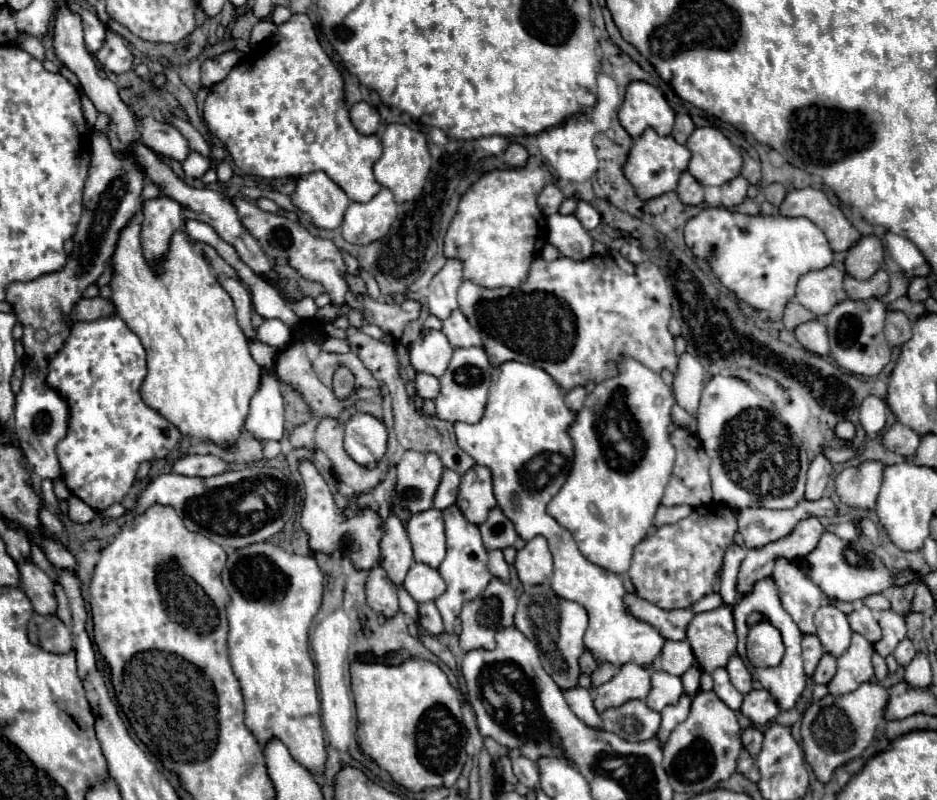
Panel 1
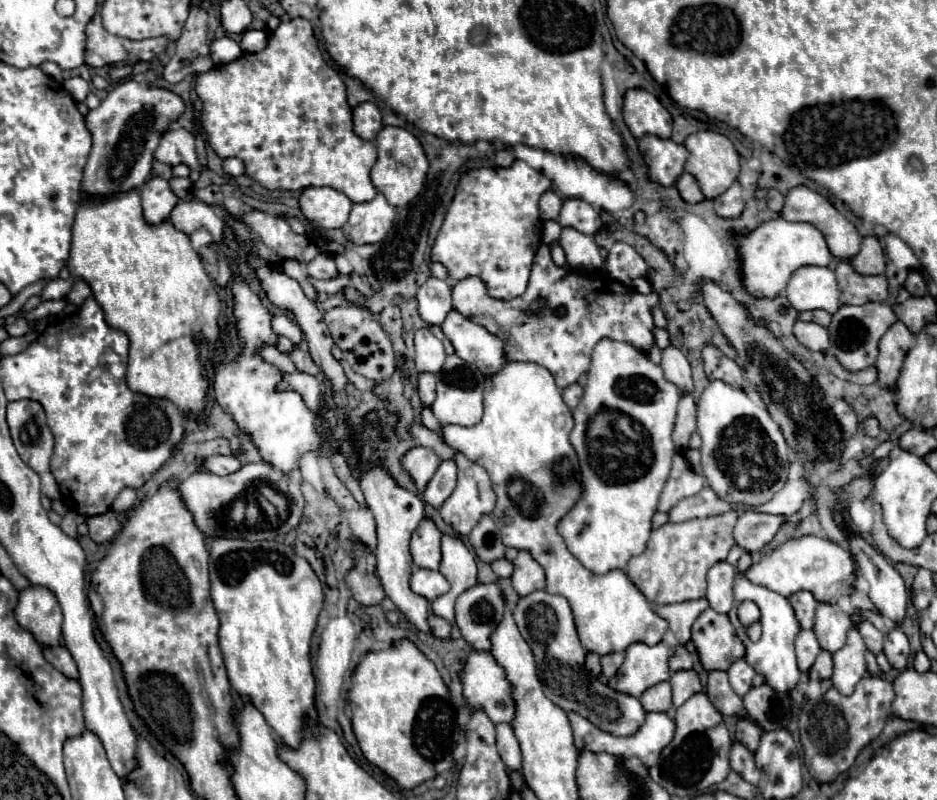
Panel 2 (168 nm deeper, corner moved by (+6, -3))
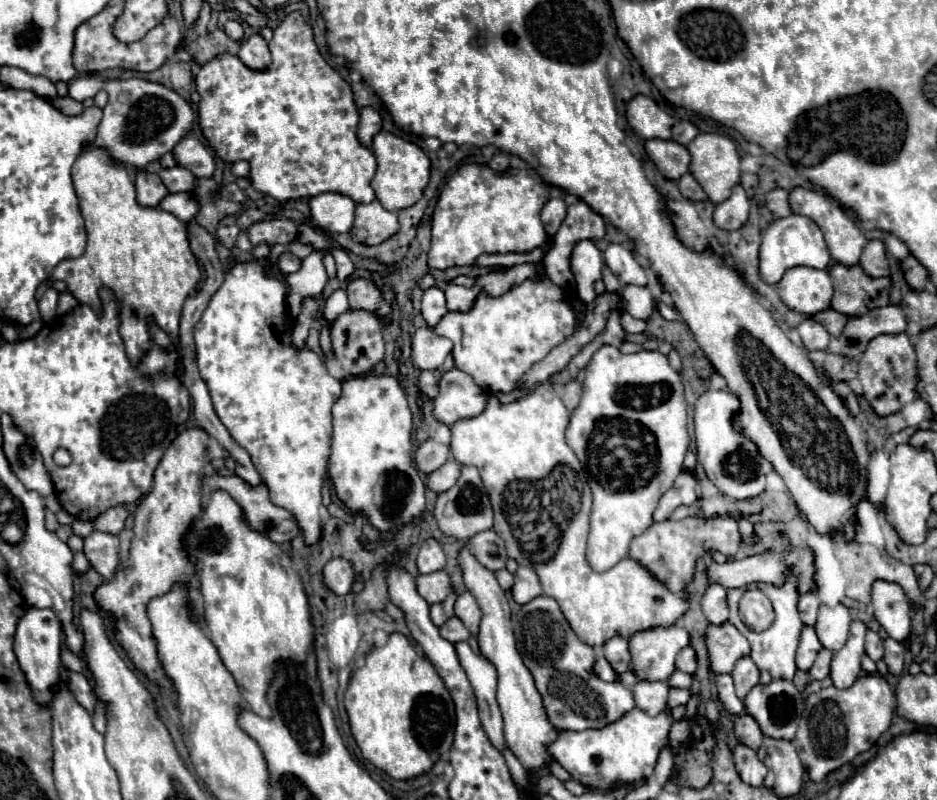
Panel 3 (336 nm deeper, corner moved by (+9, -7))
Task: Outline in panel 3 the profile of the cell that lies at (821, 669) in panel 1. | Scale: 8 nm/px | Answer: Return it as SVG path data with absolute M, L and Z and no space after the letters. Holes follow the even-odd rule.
M822 649L822 651L818 653L818 657L816 657L812 669L808 671L812 679L822 681L824 677L828 677L828 673L830 673L830 661L832 661L830 657L832 657L832 651L828 651L828 649Z

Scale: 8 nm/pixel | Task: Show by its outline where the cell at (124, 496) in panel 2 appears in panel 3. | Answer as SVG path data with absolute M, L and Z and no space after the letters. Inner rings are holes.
M116 505L116 507L110 507L108 511L104 511L98 519L94 519L94 527L104 533L120 533L124 529L126 517L128 517L126 507Z

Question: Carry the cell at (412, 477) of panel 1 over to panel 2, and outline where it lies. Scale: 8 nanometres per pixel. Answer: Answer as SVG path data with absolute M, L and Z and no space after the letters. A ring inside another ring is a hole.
M421 445L409 449L403 457L405 471L411 473L411 477L415 479L415 483L421 491L427 487L427 481L433 477L439 463L441 463L441 459L433 453L433 449L421 447Z

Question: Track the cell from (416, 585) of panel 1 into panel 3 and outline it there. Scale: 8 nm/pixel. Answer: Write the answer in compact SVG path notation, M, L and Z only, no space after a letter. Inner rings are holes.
M446 571L418 575L416 577L416 589L430 605L440 603L446 599L446 595L450 591L450 577Z

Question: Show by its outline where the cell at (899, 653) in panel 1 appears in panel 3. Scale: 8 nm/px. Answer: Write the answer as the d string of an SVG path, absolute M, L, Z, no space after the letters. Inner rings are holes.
M890 637L884 641L884 661L886 661L892 675L902 673L902 669L904 669L904 651L906 651L906 647L900 641L894 641Z

